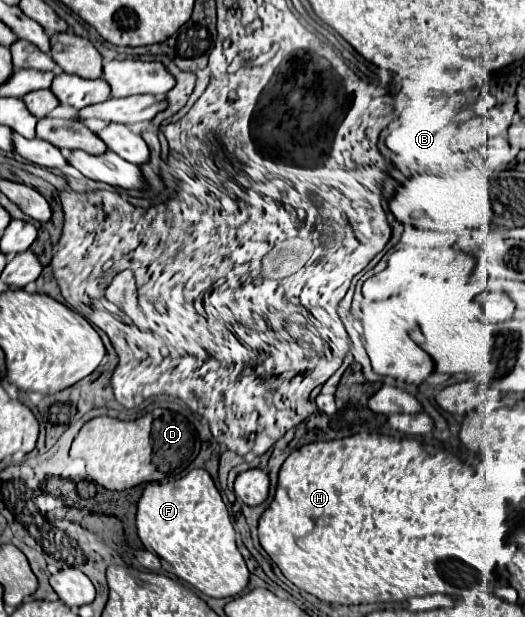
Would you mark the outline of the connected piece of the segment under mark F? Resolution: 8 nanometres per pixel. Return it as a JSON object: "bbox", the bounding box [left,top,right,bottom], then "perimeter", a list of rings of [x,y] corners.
{"bbox":[136,469,250,597],"perimeter":[[[194,469],[184,477],[148,483],[138,501],[136,533],[144,549],[166,561],[168,573],[208,597],[234,597],[248,585],[250,573],[236,547],[236,531],[228,509],[204,469]]]}

